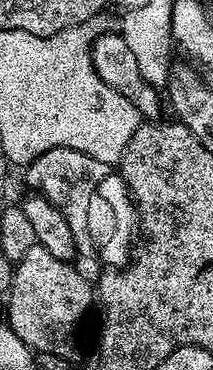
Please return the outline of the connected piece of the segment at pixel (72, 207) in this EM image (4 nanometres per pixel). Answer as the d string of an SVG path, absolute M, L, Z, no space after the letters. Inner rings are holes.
M58 148L57 150L45 150L32 163L26 165L28 189L34 190L43 196L61 214L65 214L65 222L69 222L69 230L73 230L73 242L77 242L79 252L84 257L91 258L91 236L89 230L89 200L93 198L98 184L109 173L109 165L105 162L97 162L97 158L89 158L89 154L81 154L81 150L69 150Z

